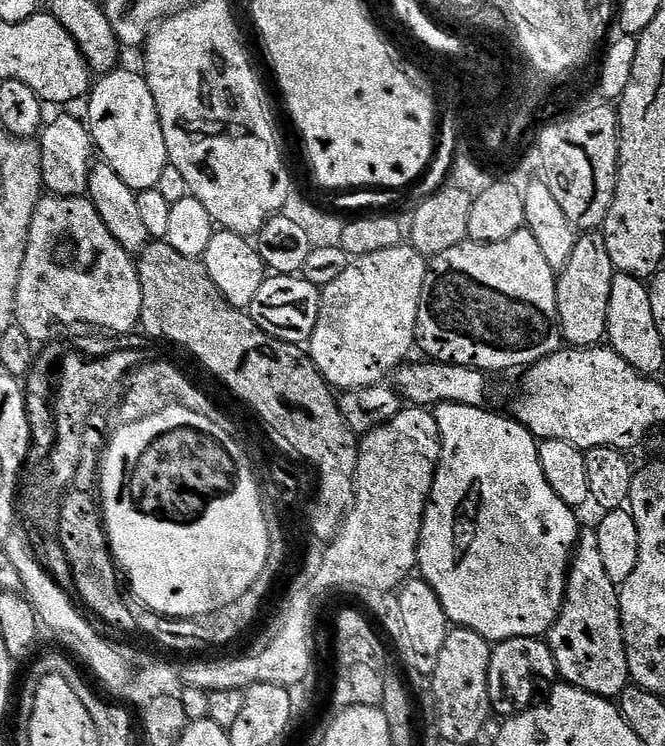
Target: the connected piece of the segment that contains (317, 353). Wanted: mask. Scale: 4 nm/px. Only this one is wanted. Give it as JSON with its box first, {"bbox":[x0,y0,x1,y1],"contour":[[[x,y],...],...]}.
{"bbox":[306,242,430,393],"contour":[[[405,242],[390,250],[355,257],[342,278],[323,285],[318,326],[306,345],[306,351],[320,372],[334,372],[332,382],[335,387],[342,386],[343,393],[354,388],[371,388],[381,383],[385,379],[383,376],[390,375],[392,371],[393,375],[411,357],[408,355],[412,348],[414,352],[418,344],[418,310],[429,271],[430,264],[426,257],[411,243]]]}

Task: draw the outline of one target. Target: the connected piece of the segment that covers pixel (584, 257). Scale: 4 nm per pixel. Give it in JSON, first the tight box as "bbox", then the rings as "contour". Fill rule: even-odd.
{"bbox":[556,233,615,347],"contour":[[[583,233],[577,239],[570,262],[559,273],[556,283],[560,332],[569,347],[595,347],[605,339],[608,331],[610,289],[615,273],[603,233]]]}

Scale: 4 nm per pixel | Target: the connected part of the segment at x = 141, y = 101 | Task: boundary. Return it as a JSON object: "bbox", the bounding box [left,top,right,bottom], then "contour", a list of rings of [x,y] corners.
{"bbox":[86,71,170,194],"contour":[[[139,71],[105,72],[97,80],[100,81],[97,84],[95,81],[86,100],[86,123],[95,151],[104,155],[101,156],[103,163],[111,166],[114,174],[118,174],[126,186],[133,188],[137,194],[151,193],[162,178],[162,170],[166,170],[170,164],[162,122],[150,86]]]}

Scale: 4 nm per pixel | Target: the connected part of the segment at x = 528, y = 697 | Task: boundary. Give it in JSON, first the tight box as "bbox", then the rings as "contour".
{"bbox":[488,636,557,718],"contour":[[[534,636],[501,639],[492,649],[488,671],[488,697],[492,712],[500,718],[507,718],[528,711],[537,703],[540,687],[547,680],[555,681],[557,676],[556,659],[543,639]]]}

